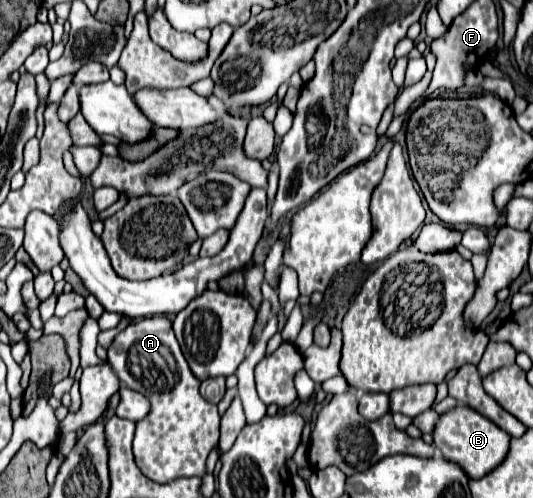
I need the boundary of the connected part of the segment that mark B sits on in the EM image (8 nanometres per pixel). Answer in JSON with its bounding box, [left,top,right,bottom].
[434,406,510,478]

